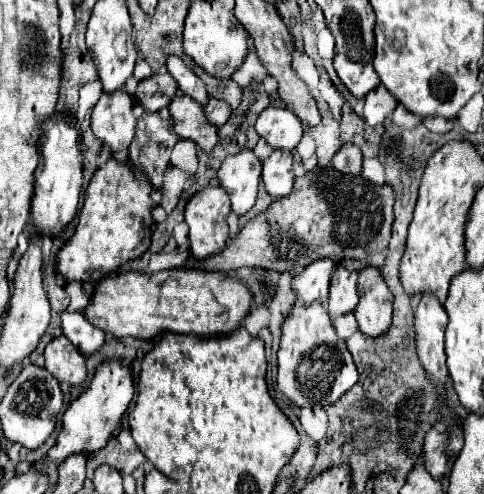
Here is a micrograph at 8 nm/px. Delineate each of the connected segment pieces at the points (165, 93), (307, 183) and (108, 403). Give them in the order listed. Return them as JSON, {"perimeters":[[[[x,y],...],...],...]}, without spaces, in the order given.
{"perimeters":[[[[153,74],[137,84],[135,98],[147,112],[159,112],[169,106],[177,94],[177,82],[169,74]]],[[[335,168],[321,170],[319,174],[307,172],[299,178],[295,178],[293,192],[285,198],[275,200],[265,212],[249,220],[237,236],[229,240],[229,244],[223,248],[223,252],[215,258],[215,268],[219,270],[233,270],[241,266],[261,266],[271,268],[277,272],[289,272],[289,270],[303,270],[307,264],[331,258],[337,264],[347,266],[349,270],[361,270],[365,266],[377,266],[381,268],[391,240],[391,224],[393,224],[393,190],[391,186],[375,186],[367,182],[361,176],[341,174]]],[[[121,360],[103,362],[97,368],[89,388],[79,398],[75,398],[69,404],[69,408],[65,410],[63,428],[57,436],[55,446],[47,452],[47,458],[59,466],[71,454],[79,454],[79,452],[93,454],[93,452],[105,448],[113,430],[115,430],[115,426],[119,424],[121,416],[129,408],[129,402],[133,400],[133,394],[135,394],[135,388],[133,388],[133,376],[131,376],[129,366],[125,366]]]]}

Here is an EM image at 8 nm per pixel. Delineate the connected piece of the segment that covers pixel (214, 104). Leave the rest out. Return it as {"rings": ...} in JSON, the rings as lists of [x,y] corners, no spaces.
{"rings":[[[209,98],[209,102],[205,104],[205,118],[209,124],[213,126],[223,126],[229,120],[231,108],[225,100],[217,100],[217,98]]]}

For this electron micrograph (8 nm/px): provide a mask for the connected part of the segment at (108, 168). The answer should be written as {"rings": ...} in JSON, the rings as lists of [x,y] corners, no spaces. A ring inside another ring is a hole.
{"rings":[[[113,158],[107,160],[107,164],[103,164],[101,168],[97,168],[85,190],[85,200],[79,212],[79,224],[73,236],[57,252],[57,274],[61,274],[65,282],[99,282],[103,276],[115,272],[121,264],[139,258],[151,244],[151,190],[153,188],[143,172],[137,170],[135,174],[131,166],[119,164]]]}

